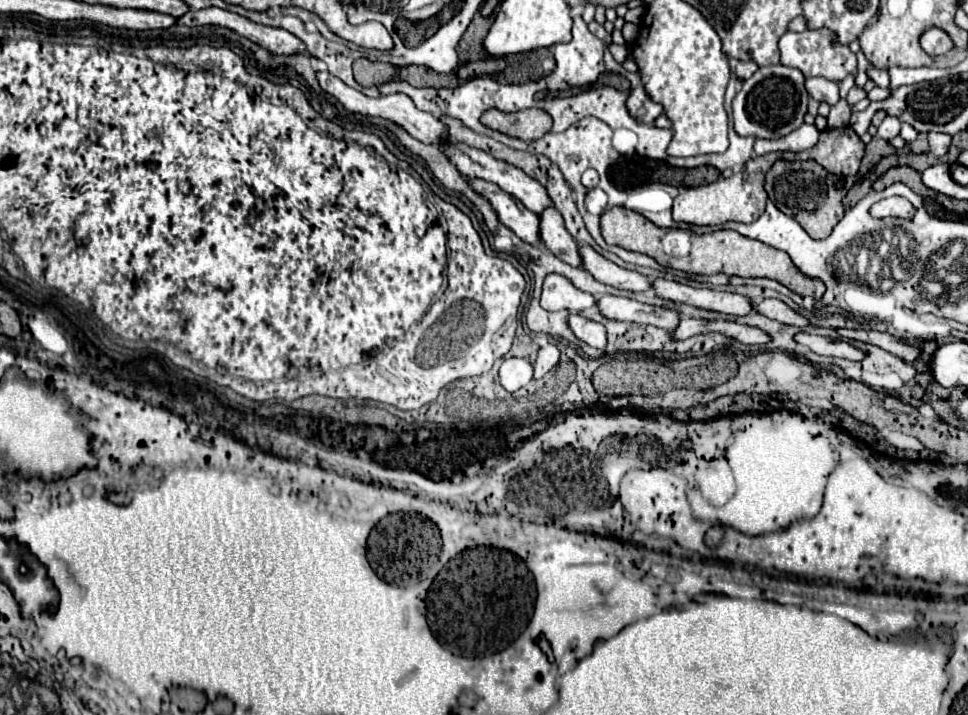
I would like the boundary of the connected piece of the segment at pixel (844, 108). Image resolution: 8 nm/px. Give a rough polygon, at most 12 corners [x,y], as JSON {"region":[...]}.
{"region":[[840,100],[830,109],[827,128],[849,125],[852,115],[847,100]]}

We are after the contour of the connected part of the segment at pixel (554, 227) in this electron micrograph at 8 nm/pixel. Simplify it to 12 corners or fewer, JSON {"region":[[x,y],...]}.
{"region":[[554,207],[540,217],[542,245],[572,267],[578,245]]}

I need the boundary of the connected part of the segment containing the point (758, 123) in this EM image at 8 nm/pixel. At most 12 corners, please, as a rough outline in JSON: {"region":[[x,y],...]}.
{"region":[[760,67],[732,101],[740,137],[780,139],[804,123],[804,75]]}

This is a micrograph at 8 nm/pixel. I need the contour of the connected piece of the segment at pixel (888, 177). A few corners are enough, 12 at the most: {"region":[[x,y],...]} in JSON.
{"region":[[892,167],[876,183],[874,189],[884,189],[896,181],[906,183],[914,193],[920,173],[912,167]]}

